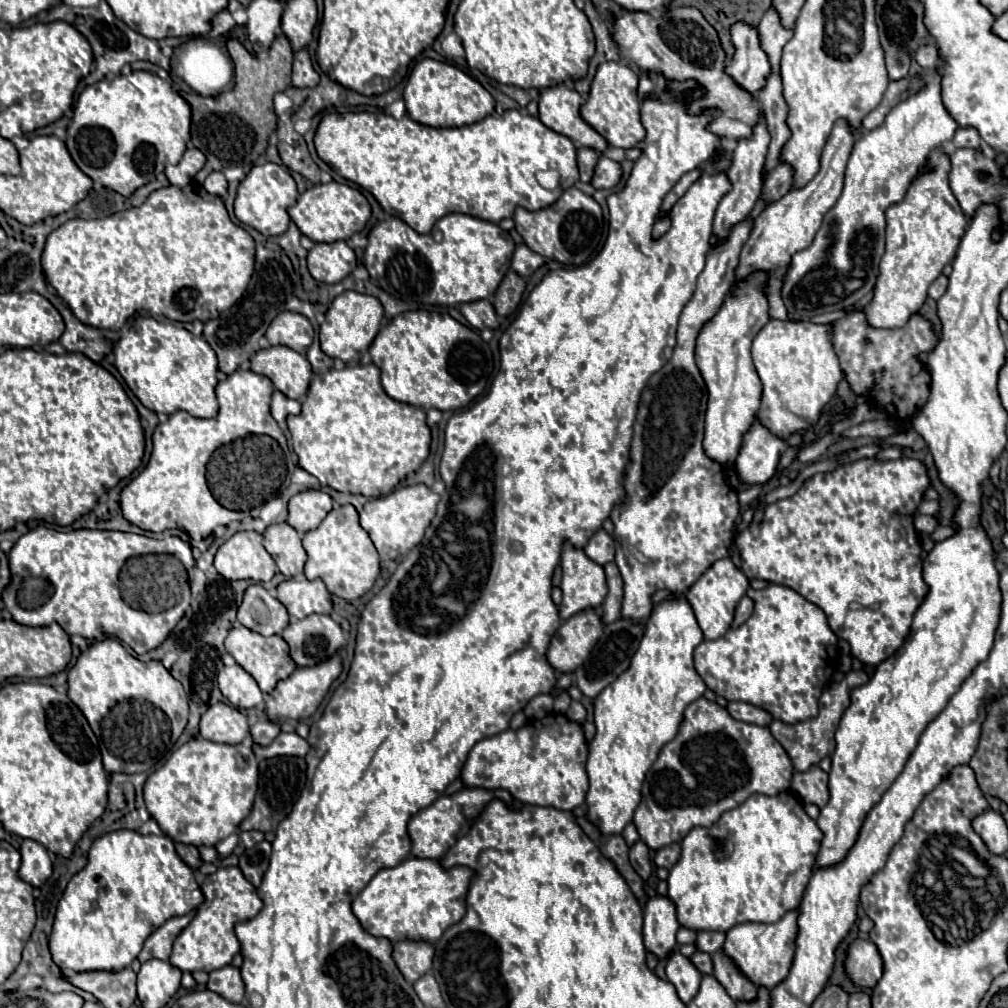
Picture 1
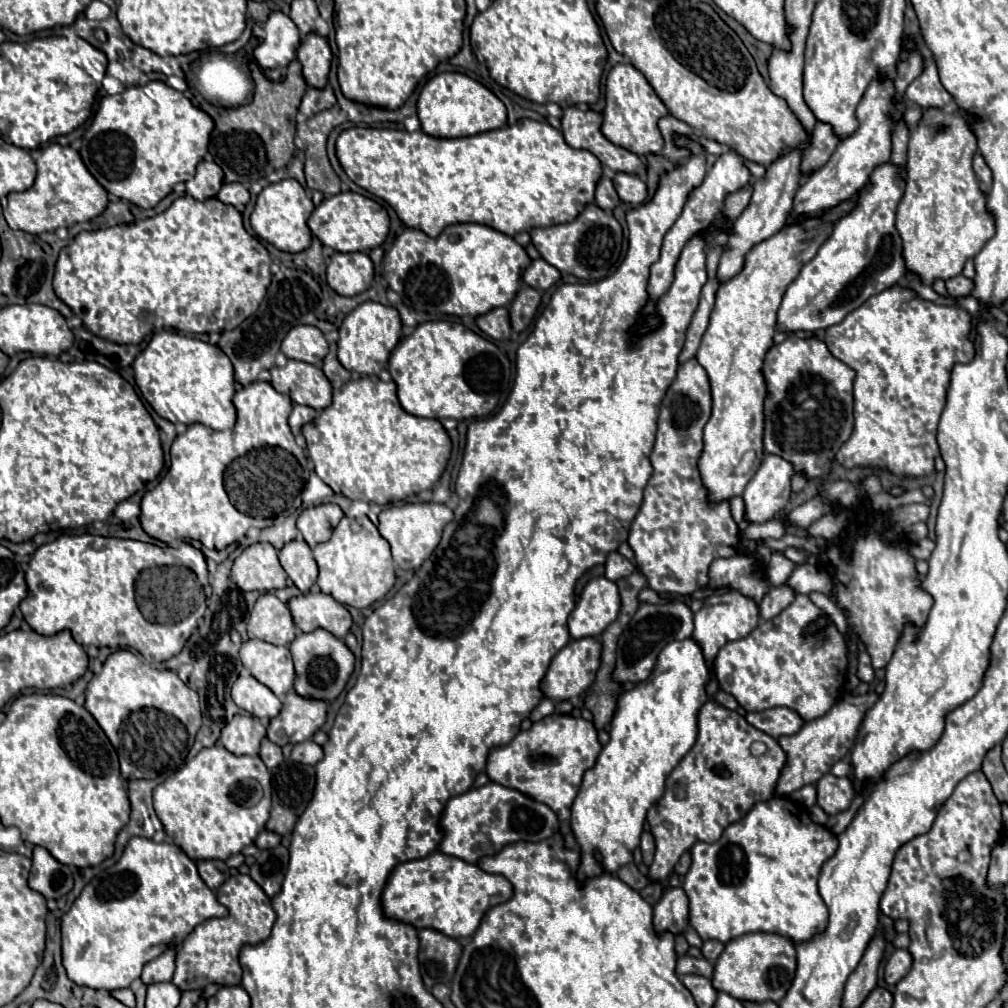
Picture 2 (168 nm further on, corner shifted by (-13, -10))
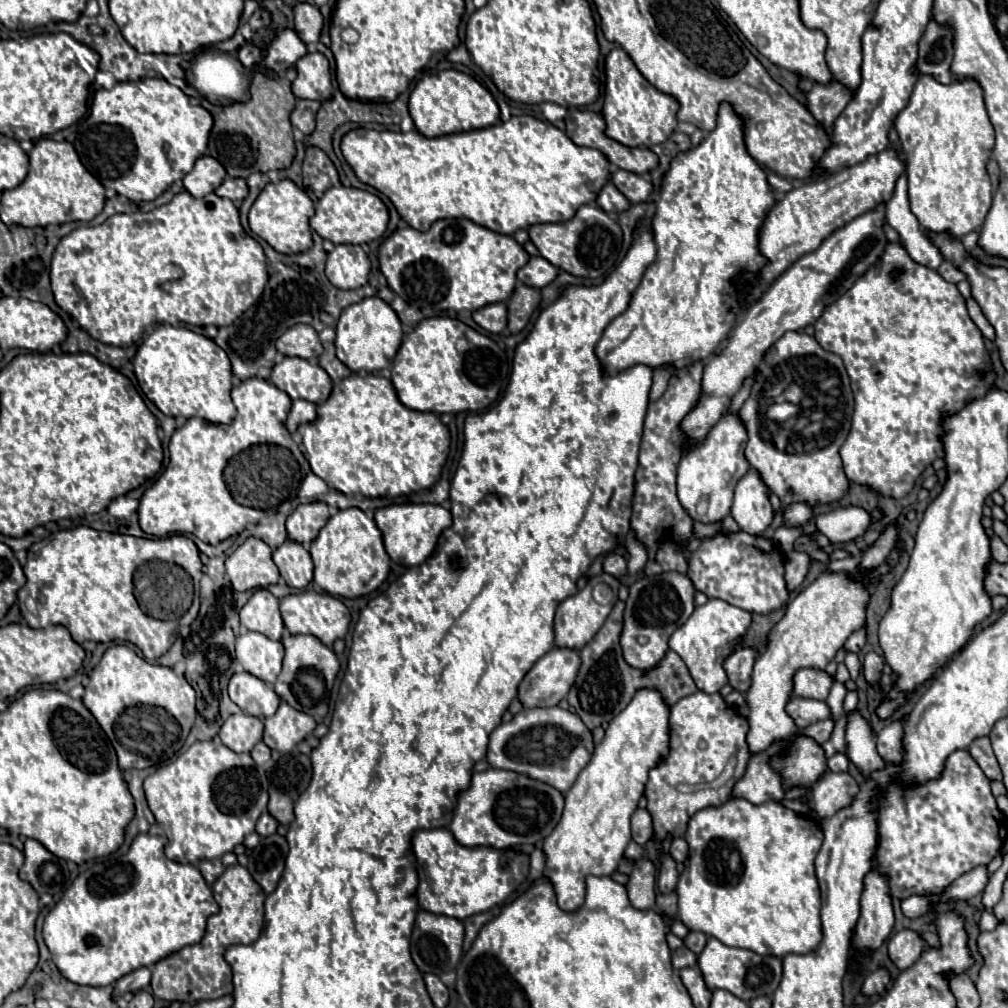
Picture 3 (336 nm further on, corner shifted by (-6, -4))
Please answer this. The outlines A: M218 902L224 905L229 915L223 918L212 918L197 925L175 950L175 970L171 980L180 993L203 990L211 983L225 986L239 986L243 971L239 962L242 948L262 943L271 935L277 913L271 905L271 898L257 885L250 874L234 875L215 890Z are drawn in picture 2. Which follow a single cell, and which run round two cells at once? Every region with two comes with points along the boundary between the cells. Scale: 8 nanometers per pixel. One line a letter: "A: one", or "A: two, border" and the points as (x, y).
A: one

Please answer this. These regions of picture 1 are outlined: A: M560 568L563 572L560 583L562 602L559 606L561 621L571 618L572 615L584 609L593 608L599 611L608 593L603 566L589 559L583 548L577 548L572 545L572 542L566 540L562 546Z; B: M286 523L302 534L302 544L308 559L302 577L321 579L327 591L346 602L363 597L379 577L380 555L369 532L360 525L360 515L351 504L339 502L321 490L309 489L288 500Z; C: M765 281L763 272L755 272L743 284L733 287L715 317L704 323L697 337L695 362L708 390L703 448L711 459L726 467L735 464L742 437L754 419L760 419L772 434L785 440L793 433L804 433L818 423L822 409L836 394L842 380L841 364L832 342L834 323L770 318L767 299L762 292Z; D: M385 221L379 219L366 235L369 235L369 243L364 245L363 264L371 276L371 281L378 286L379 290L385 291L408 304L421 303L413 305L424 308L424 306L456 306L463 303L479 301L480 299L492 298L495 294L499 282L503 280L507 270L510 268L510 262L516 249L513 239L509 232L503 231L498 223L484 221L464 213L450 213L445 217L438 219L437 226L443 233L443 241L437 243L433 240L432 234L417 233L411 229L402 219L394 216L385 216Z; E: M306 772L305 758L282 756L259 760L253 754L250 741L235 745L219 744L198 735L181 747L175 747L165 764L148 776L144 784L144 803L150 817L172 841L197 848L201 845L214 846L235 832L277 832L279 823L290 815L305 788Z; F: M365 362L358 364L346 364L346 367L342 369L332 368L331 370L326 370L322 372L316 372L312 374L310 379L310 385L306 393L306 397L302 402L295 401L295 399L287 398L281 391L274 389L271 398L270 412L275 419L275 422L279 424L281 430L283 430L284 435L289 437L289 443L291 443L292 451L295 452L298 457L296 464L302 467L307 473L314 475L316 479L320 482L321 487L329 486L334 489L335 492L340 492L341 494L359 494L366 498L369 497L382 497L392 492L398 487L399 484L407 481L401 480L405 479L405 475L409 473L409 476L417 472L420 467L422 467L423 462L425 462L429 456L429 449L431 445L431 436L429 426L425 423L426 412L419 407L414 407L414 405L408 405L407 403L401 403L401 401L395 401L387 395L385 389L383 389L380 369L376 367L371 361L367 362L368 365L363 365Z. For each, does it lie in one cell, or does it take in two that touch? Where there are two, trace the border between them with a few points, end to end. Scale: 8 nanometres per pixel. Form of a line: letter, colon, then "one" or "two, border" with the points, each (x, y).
A: one
B: two, border (335, 503), (333, 508), (314, 528), (302, 534)
C: two, border (769, 317), (752, 338), (750, 349), (752, 363), (761, 384), (756, 417)
D: one
E: two, border (259, 760), (257, 764), (257, 792), (248, 815), (237, 827), (239, 831)
F: two, border (302, 402), (298, 414), (289, 414), (285, 418), (289, 436)

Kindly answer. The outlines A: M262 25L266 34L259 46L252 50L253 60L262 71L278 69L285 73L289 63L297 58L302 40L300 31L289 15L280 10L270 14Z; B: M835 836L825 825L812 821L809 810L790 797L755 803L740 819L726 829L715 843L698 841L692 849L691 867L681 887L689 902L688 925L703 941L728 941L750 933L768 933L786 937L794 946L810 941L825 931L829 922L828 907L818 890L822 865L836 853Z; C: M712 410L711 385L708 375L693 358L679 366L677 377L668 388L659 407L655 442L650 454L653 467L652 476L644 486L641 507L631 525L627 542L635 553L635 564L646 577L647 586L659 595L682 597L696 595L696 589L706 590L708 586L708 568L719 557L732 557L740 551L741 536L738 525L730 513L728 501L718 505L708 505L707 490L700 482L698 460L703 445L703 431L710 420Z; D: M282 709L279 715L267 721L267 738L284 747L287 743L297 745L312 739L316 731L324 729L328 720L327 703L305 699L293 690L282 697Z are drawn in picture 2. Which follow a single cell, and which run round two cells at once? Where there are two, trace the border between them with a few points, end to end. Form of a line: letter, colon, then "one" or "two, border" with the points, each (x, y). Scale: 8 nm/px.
A: one
B: one
C: one
D: one

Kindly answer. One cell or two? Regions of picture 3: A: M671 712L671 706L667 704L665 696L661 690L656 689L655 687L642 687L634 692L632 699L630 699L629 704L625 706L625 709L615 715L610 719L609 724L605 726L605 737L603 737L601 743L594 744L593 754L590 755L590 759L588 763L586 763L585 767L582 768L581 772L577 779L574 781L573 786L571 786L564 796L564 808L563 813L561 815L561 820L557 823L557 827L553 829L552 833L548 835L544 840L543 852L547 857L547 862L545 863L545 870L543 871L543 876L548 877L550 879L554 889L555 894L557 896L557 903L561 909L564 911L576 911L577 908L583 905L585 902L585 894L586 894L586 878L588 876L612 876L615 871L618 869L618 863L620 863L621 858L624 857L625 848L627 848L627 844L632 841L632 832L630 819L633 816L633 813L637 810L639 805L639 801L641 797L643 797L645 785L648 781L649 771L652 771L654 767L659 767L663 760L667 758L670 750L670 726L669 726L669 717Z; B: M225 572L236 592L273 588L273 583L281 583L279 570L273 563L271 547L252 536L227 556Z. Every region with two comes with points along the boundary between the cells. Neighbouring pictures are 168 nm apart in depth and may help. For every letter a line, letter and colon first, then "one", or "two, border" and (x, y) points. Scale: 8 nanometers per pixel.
A: one
B: one

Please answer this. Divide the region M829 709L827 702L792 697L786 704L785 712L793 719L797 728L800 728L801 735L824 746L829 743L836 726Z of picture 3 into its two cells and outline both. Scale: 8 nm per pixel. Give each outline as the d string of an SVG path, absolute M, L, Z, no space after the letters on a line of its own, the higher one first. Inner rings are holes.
M792 697L786 704L785 712L790 719L793 719L797 728L804 728L809 726L810 723L830 717L832 714L829 709L827 702Z
M830 716L821 719L821 721L810 723L807 727L800 728L800 734L805 738L813 739L814 743L824 746L824 744L829 743L835 726L836 723L833 721L833 717Z

